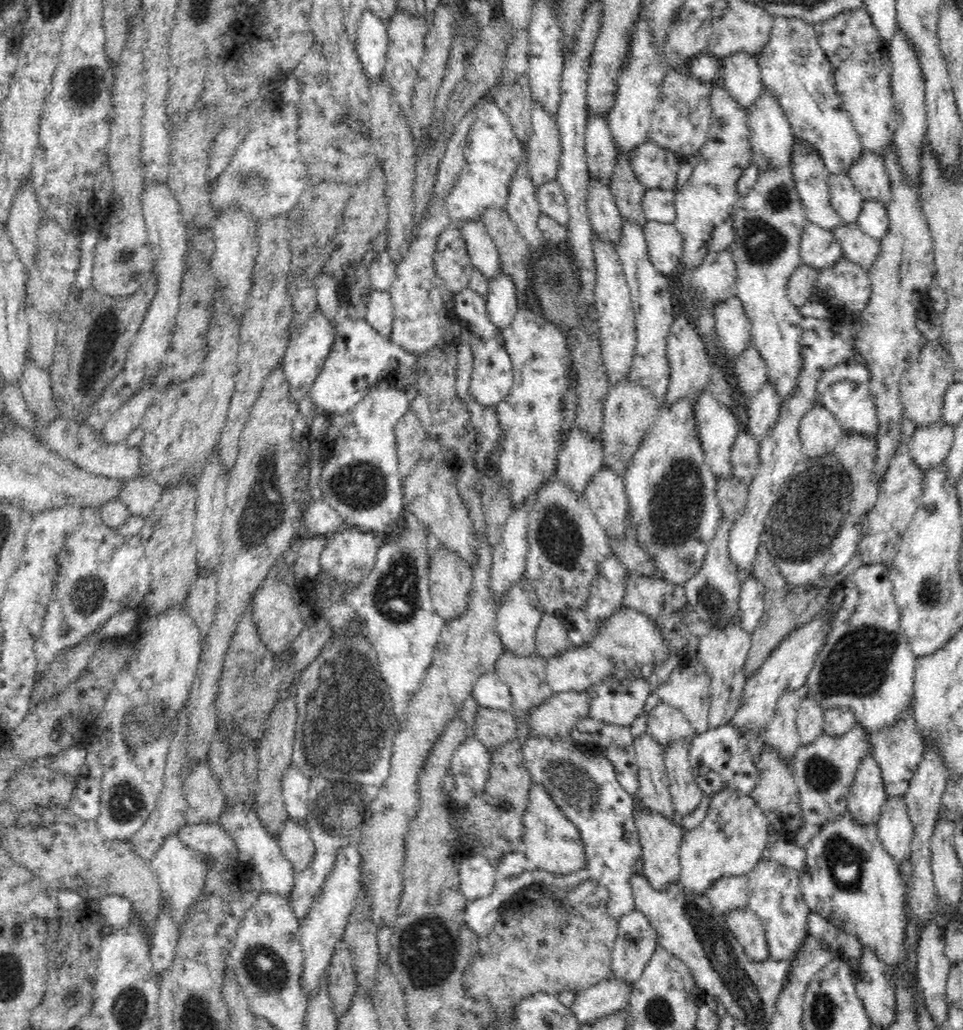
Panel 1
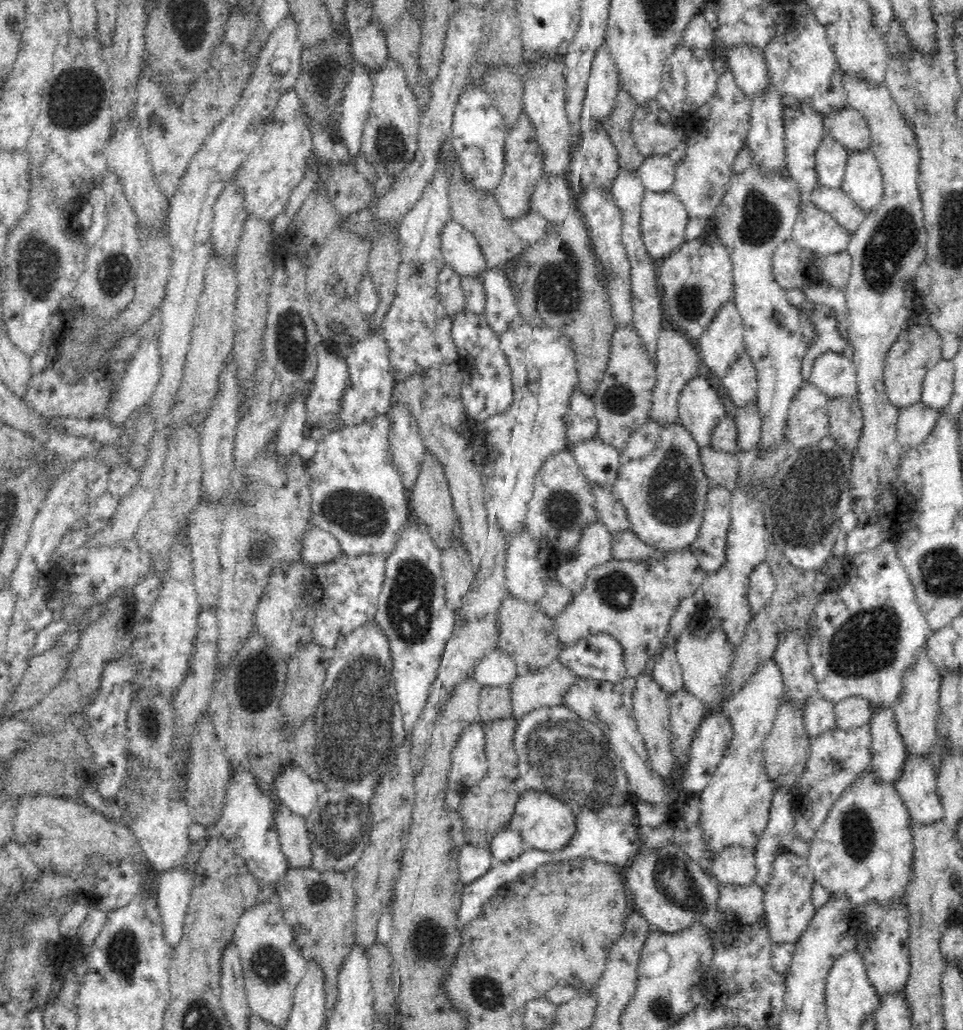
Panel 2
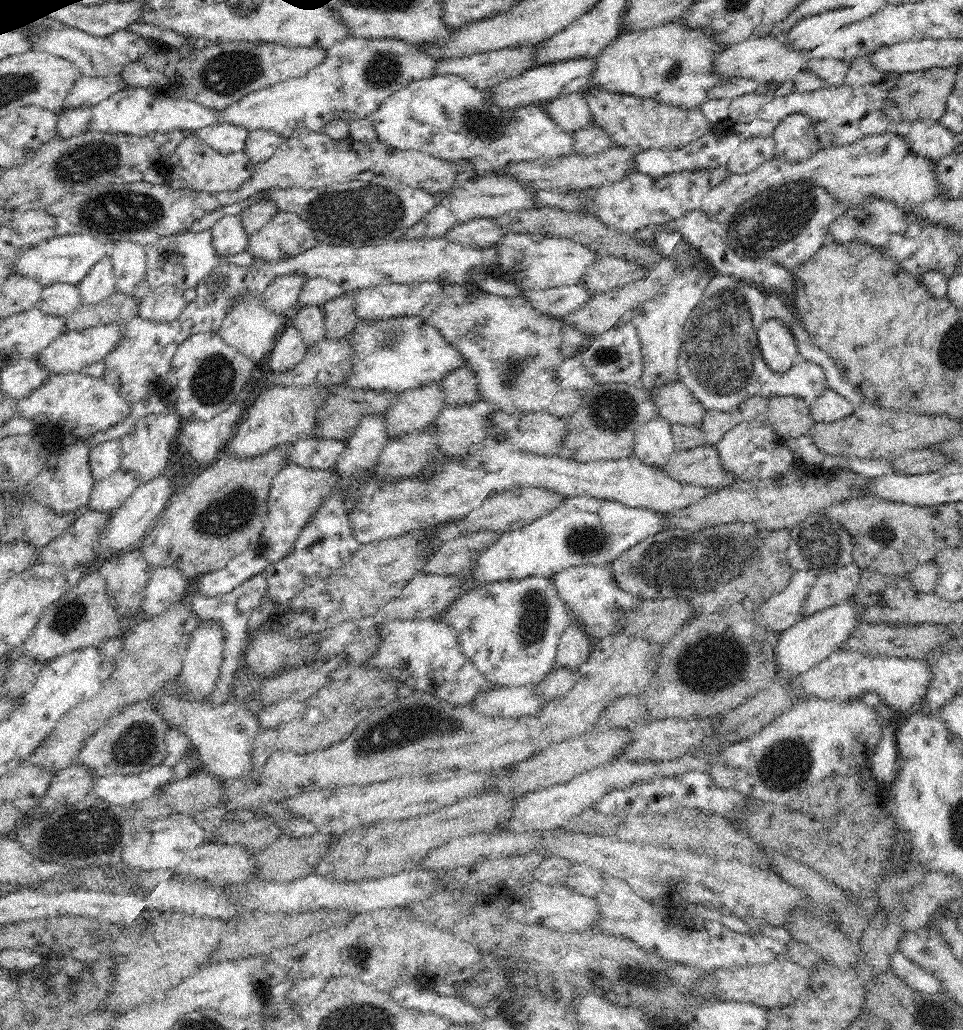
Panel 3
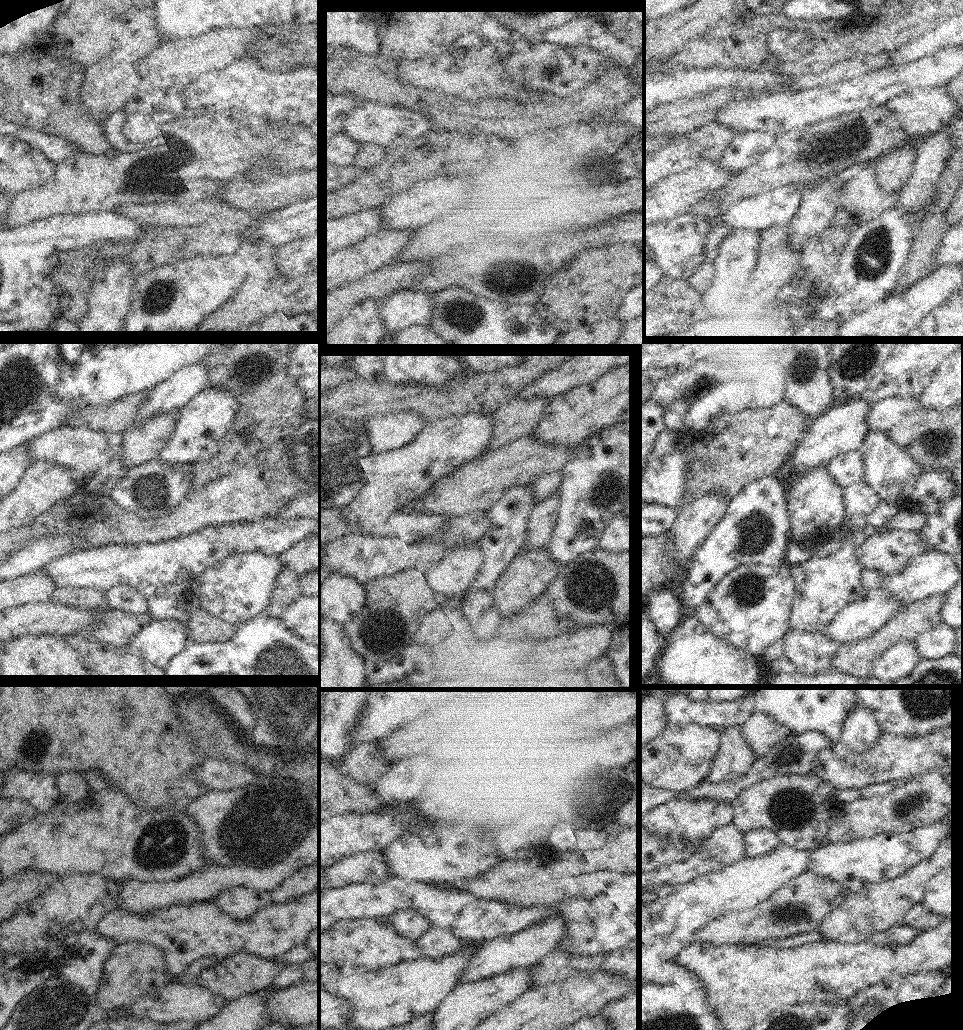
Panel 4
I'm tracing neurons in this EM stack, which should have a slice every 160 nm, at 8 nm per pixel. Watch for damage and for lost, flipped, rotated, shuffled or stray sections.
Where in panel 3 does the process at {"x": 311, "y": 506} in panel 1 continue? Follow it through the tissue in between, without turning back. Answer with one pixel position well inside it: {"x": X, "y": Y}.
{"x": 573, "y": 648}

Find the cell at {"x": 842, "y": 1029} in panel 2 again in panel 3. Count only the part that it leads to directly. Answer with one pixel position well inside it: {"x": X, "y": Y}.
{"x": 819, "y": 31}

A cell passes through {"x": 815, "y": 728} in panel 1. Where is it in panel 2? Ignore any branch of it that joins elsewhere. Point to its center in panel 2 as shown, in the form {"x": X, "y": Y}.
{"x": 820, "y": 717}

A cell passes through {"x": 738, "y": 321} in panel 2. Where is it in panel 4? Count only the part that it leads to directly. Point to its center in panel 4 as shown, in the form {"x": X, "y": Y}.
{"x": 693, "y": 658}

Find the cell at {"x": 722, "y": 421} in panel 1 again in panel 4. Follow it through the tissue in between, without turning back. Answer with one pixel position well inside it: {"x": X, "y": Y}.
{"x": 663, "y": 615}

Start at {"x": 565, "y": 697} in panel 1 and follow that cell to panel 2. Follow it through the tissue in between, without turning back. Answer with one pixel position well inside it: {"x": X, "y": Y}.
{"x": 547, "y": 687}

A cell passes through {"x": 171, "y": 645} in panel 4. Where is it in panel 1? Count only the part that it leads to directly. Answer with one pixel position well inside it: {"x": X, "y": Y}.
{"x": 478, "y": 874}

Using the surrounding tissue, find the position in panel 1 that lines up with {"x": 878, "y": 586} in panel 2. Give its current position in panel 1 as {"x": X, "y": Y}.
{"x": 866, "y": 600}

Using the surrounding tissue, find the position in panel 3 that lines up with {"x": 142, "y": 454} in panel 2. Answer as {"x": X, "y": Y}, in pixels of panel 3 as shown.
{"x": 523, "y": 850}

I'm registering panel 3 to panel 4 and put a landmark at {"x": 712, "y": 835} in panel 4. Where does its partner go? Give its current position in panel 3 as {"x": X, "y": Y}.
{"x": 271, "y": 162}

